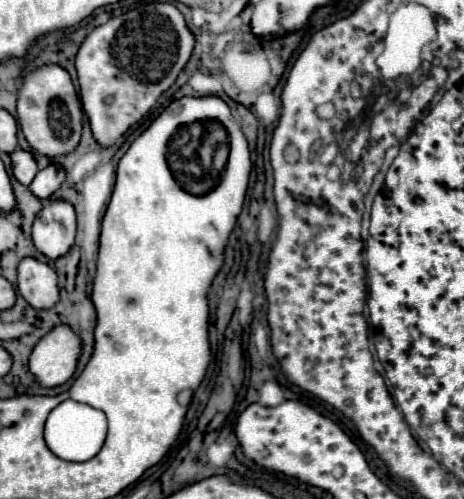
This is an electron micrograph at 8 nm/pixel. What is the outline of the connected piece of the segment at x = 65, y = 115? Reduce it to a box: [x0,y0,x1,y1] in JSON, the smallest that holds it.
[17,64,83,158]

